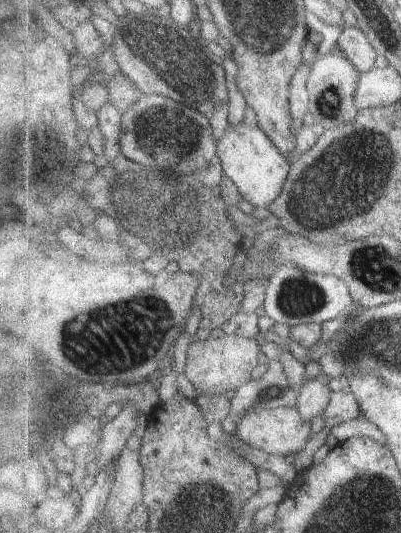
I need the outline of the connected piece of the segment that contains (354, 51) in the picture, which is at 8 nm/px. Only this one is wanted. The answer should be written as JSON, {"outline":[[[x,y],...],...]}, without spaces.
{"outline":[[[354,26],[345,29],[337,39],[337,49],[347,56],[360,69],[361,73],[377,67],[375,63],[377,63],[380,53],[361,27]]]}

